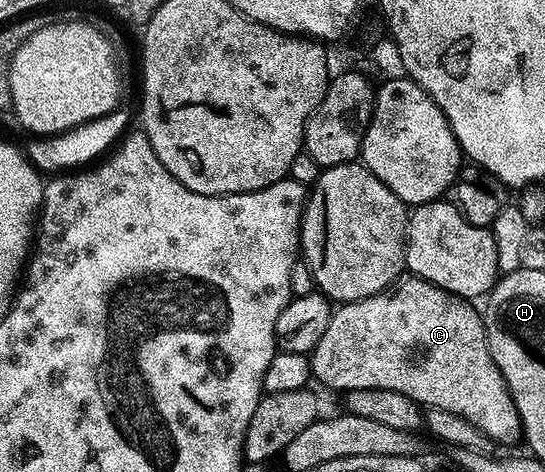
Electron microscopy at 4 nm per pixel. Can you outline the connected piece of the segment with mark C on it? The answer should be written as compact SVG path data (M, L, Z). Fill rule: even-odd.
M401 274L387 291L352 304L339 304L332 311L321 342L309 353L311 375L327 388L340 388L343 394L358 388L393 390L420 406L461 414L461 418L477 426L496 445L518 441L523 434L523 423L505 378L487 349L487 331L480 309L471 304L474 303L470 299L454 296L420 276Z

